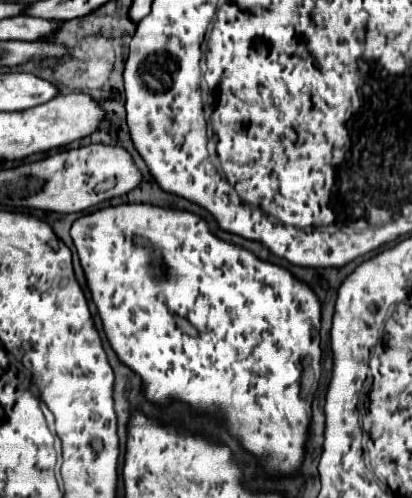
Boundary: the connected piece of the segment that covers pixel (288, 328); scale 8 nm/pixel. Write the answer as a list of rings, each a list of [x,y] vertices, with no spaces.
[[[153,204],[109,206],[75,220],[75,224],[71,226],[71,238],[75,242],[81,268],[85,272],[89,292],[103,320],[105,336],[111,348],[115,350],[115,354],[119,356],[119,360],[141,378],[141,390],[145,398],[155,406],[169,406],[171,402],[183,402],[197,414],[209,414],[217,418],[239,442],[239,446],[247,454],[257,458],[257,464],[265,470],[269,478],[285,478],[297,474],[307,452],[307,430],[313,416],[313,396],[319,388],[319,378],[321,378],[321,346],[319,346],[321,302],[317,300],[313,290],[305,282],[299,282],[283,266],[259,260],[253,252],[223,242],[219,236],[211,232],[209,224],[201,216],[187,210],[161,208]]]

